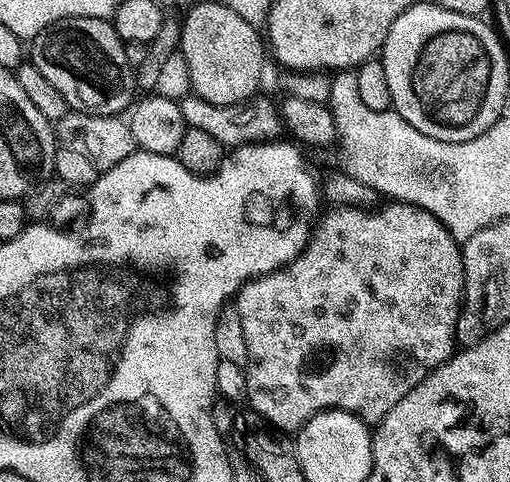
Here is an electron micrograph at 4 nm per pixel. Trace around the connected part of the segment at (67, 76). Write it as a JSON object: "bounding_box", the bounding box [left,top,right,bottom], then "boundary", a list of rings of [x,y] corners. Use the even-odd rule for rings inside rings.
{"bounding_box":[28,17,136,117],"boundary":[[[65,17],[40,31],[29,42],[28,61],[64,95],[67,106],[76,113],[108,115],[116,117],[125,114],[135,104],[136,69],[128,63],[126,42],[114,30],[113,24],[105,17]]]}

